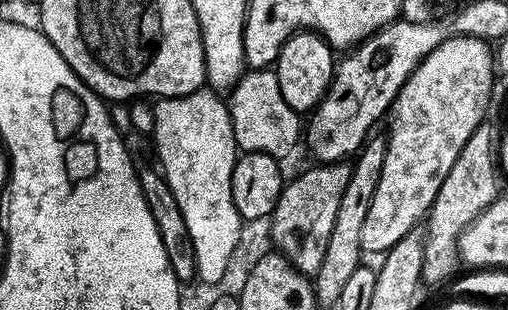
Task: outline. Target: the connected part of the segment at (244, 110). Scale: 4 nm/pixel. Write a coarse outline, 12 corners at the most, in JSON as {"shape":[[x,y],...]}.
{"shape":[[248,70],[227,104],[236,146],[283,161],[303,133],[274,70]]}

